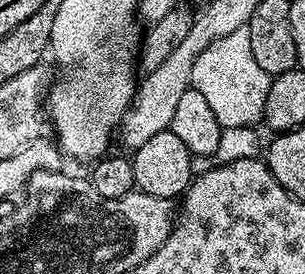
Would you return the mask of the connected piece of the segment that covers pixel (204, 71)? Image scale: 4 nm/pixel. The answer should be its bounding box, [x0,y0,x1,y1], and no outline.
[191,28,272,127]

